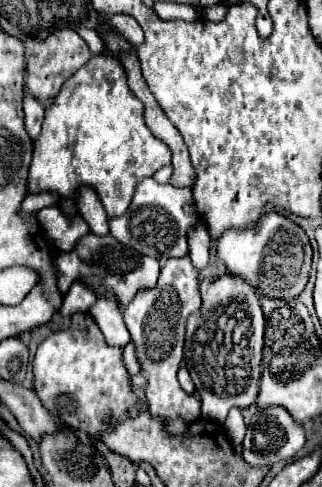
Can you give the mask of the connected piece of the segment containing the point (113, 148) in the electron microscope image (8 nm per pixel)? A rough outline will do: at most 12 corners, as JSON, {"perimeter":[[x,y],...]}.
{"perimeter":[[92,57],[46,103],[28,193],[120,217],[170,165],[118,59]]}

